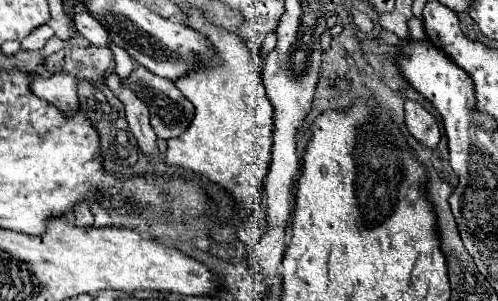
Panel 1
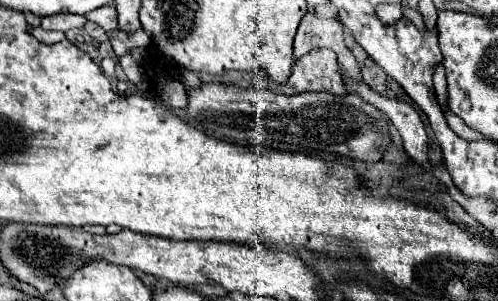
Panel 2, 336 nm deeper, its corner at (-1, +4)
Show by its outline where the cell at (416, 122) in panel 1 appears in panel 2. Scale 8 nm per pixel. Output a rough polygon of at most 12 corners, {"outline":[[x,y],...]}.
{"outline":[[343,81],[397,127],[407,155],[427,163],[429,137],[405,101],[379,97],[365,83]]}

